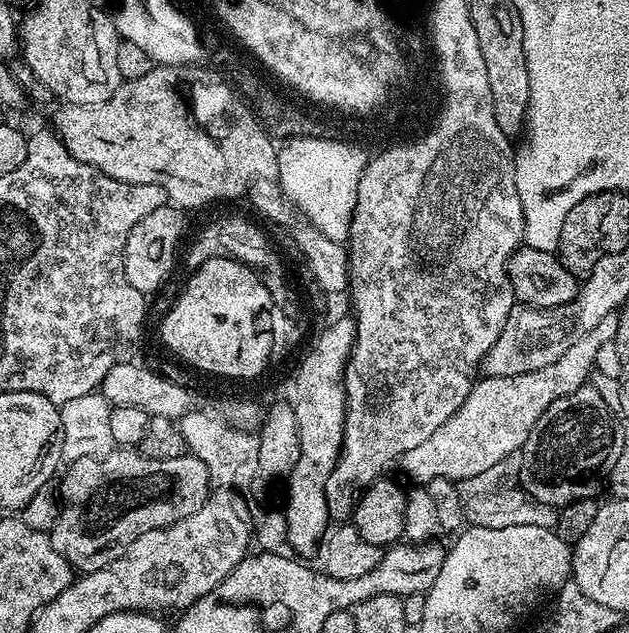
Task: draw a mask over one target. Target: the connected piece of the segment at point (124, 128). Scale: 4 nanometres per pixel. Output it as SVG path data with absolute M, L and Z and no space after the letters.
M155 64L151 68L151 72L146 72L146 74L144 74L144 76L139 76L138 78L130 78L128 80L122 81L121 87L118 90L116 90L116 92L114 92L114 94L111 96L111 100L103 100L103 104L71 104L70 102L67 102L67 103L58 105L57 106L57 107L59 107L58 110L55 111L53 114L53 123L51 123L52 129L55 131L57 137L61 139L62 144L64 144L64 146L67 148L67 152L71 152L71 156L75 156L75 160L79 160L83 164L91 164L97 170L102 170L103 173L111 176L115 180L119 180L120 182L130 182L131 184L156 184L156 186L158 186L159 188L163 188L163 192L165 193L166 199L168 199L168 201L170 203L172 203L172 205L180 208L182 211L185 211L185 212L190 212L189 210L197 210L200 208L200 206L207 205L208 202L219 201L220 198L237 198L237 197L239 197L240 194L243 193L244 190L248 188L249 184L256 178L257 174L261 178L271 177L271 179L272 179L274 177L274 175L276 175L276 173L277 173L277 164L275 161L274 143L272 141L270 141L270 139L268 137L266 137L266 138L253 138L253 150L245 150L245 146L241 146L241 150L237 150L237 156L235 156L234 154L229 154L227 152L223 152L223 148L219 148L219 144L216 142L216 140L213 137L211 137L211 135L209 135L208 132L201 129L201 127L198 126L196 122L194 122L193 115L191 113L190 107L187 105L186 99L183 97L183 94L182 94L183 99L181 99L180 92L177 91L175 87L173 87L173 81L175 81L177 78L176 72L178 72L178 71L176 69L174 69L174 67L172 67L172 66L163 66L163 65L156 65Z

